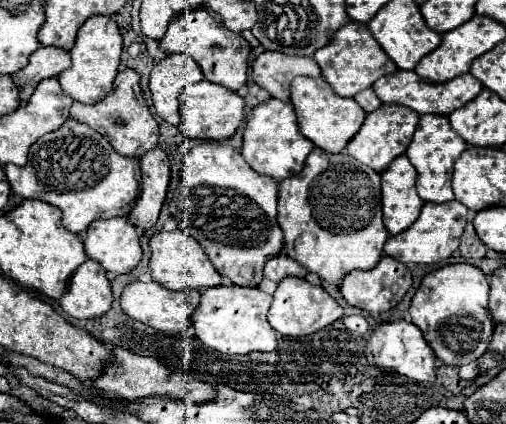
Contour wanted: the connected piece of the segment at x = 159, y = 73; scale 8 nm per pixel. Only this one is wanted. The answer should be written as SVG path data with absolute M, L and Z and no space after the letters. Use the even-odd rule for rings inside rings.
M175 53L175 55L167 55L165 59L161 59L161 63L153 67L151 79L149 79L155 113L163 121L171 125L179 125L181 121L179 103L177 103L179 93L187 85L193 85L201 79L203 79L203 73L199 65L195 63L195 59L191 59L189 55Z

